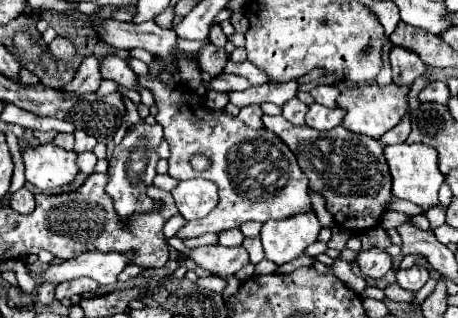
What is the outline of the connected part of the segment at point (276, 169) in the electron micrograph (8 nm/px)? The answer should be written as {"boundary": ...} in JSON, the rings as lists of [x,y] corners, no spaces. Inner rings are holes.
{"boundary":[[[155,76],[139,78],[139,84],[143,88],[149,88],[155,94],[155,102],[159,104],[159,114],[155,120],[163,126],[165,140],[171,148],[169,176],[181,180],[205,178],[219,186],[217,206],[207,216],[185,222],[185,226],[175,234],[179,240],[185,242],[207,232],[239,228],[249,220],[285,220],[297,214],[309,214],[309,210],[313,210],[311,198],[307,194],[307,176],[297,166],[295,154],[273,132],[265,128],[251,130],[235,116],[203,110],[199,106],[199,94],[189,92],[185,86],[169,88]],[[197,152],[205,154],[211,160],[209,170],[195,172],[189,166],[189,158]]]}

